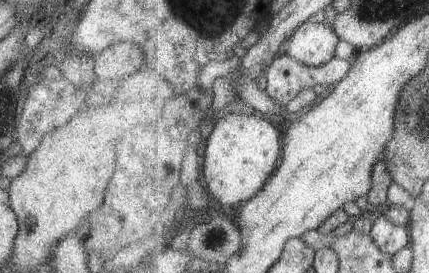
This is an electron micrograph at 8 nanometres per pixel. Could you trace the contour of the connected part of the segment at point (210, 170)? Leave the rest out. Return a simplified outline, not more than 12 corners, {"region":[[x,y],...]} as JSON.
{"region":[[243,109],[213,127],[203,174],[221,205],[256,196],[284,144]]}

